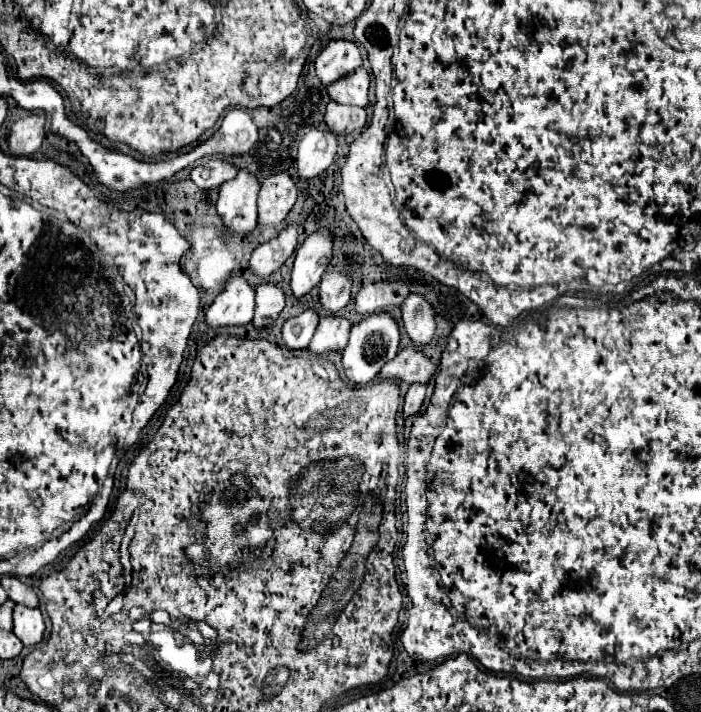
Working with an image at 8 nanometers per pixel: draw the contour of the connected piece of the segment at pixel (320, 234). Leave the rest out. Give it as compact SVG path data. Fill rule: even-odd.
M319 228L305 238L305 242L295 252L295 266L291 276L291 290L297 298L309 294L311 288L321 282L321 276L329 266L331 254L333 254L331 228Z

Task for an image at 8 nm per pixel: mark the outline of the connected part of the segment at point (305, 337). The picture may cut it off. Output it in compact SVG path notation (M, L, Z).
M307 308L305 312L301 312L299 316L287 320L283 324L283 342L287 348L291 350L297 350L297 348L307 348L311 338L313 338L313 332L319 324L319 312L313 310L313 308Z

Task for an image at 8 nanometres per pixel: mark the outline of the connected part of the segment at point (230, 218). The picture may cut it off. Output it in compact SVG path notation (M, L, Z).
M241 168L237 178L225 182L219 190L217 212L229 232L247 236L257 226L257 194L261 182L247 168Z

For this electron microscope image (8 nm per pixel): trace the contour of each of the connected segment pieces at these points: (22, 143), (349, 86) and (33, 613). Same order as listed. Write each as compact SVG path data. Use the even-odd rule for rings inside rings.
M31 114L13 124L7 144L13 156L31 156L41 148L43 138L45 138L45 116Z
M363 66L353 70L347 78L339 78L337 82L331 82L327 86L327 92L331 100L339 104L351 104L351 106L367 106L367 92L369 92L369 74Z
M15 606L13 608L13 632L25 646L35 646L43 640L43 616L39 608Z

